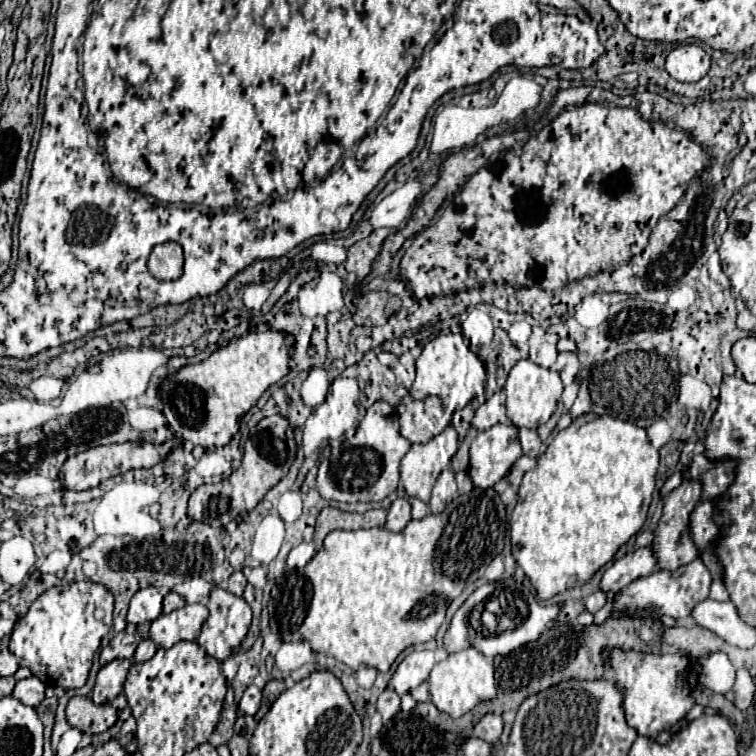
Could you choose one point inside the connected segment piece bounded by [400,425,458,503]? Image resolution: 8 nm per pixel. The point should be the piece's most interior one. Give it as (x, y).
(420, 467)

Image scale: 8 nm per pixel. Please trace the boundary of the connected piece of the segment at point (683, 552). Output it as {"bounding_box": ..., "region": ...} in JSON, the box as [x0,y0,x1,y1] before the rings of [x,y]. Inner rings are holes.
{"bounding_box":[650,479,700,571],"region":[[[684,479],[680,487],[676,487],[664,501],[664,513],[658,519],[654,527],[654,539],[650,547],[654,547],[654,557],[658,559],[658,569],[662,571],[676,571],[678,567],[694,561],[698,557],[698,549],[694,547],[690,539],[690,529],[688,529],[688,515],[700,501],[700,483]]]}

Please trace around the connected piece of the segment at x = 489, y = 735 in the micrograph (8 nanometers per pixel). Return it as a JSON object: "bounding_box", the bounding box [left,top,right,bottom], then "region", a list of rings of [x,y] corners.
{"bounding_box":[474,713,502,745],"region":[[[494,713],[484,715],[474,727],[474,737],[484,739],[484,741],[488,741],[492,745],[498,743],[500,735],[502,735],[502,717],[494,715]]]}

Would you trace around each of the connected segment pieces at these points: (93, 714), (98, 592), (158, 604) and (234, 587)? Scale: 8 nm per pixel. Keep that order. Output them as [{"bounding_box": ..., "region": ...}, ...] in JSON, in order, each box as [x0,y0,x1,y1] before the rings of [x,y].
[{"bounding_box":[66,697,118,735],"region":[[[72,697],[66,707],[68,723],[76,729],[80,729],[86,735],[96,735],[102,731],[108,731],[118,721],[118,711],[106,703],[106,705],[94,705],[88,697]]]},{"bounding_box":[10,581,112,689],"region":[[[76,581],[52,587],[16,623],[10,637],[10,651],[20,659],[20,667],[28,667],[46,687],[80,689],[88,679],[92,657],[100,647],[102,635],[112,627],[112,611],[112,593],[98,583]]]},{"bounding_box":[128,587,162,625],"region":[[[146,587],[140,589],[132,601],[130,601],[130,609],[128,609],[128,623],[138,625],[138,623],[146,623],[146,621],[154,621],[158,619],[162,613],[162,595],[158,589],[154,587]]]},{"bounding_box":[228,569,248,595],"region":[[[236,569],[232,575],[230,575],[230,579],[228,579],[228,591],[232,593],[232,595],[242,595],[244,593],[244,589],[246,589],[246,583],[248,583],[248,579],[246,579],[246,575],[240,571],[240,569]]]}]

